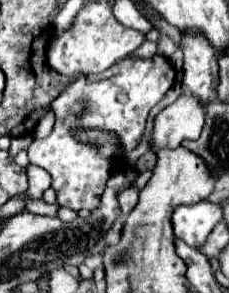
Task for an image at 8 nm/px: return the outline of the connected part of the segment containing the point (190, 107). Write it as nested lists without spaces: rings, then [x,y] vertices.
[[[187,92],[167,106],[155,118],[155,128],[151,136],[151,152],[159,152],[163,148],[179,148],[185,138],[199,138],[205,122],[205,112],[197,98]]]

